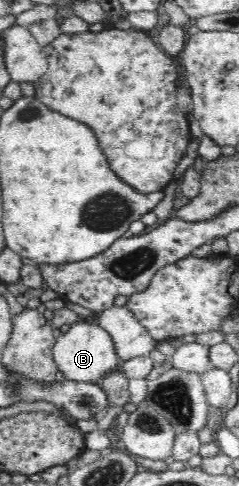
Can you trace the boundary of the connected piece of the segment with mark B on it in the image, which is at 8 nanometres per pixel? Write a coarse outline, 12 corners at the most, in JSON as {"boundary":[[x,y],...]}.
{"boundary":[[81,321],[51,346],[64,380],[94,384],[121,365],[108,333]]}

